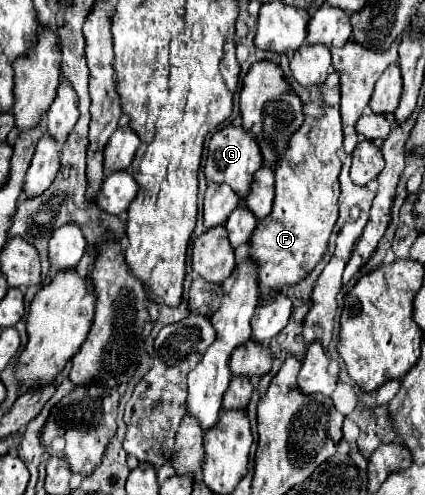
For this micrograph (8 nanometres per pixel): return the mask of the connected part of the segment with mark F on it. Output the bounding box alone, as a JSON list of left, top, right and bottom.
[249,71,343,297]

